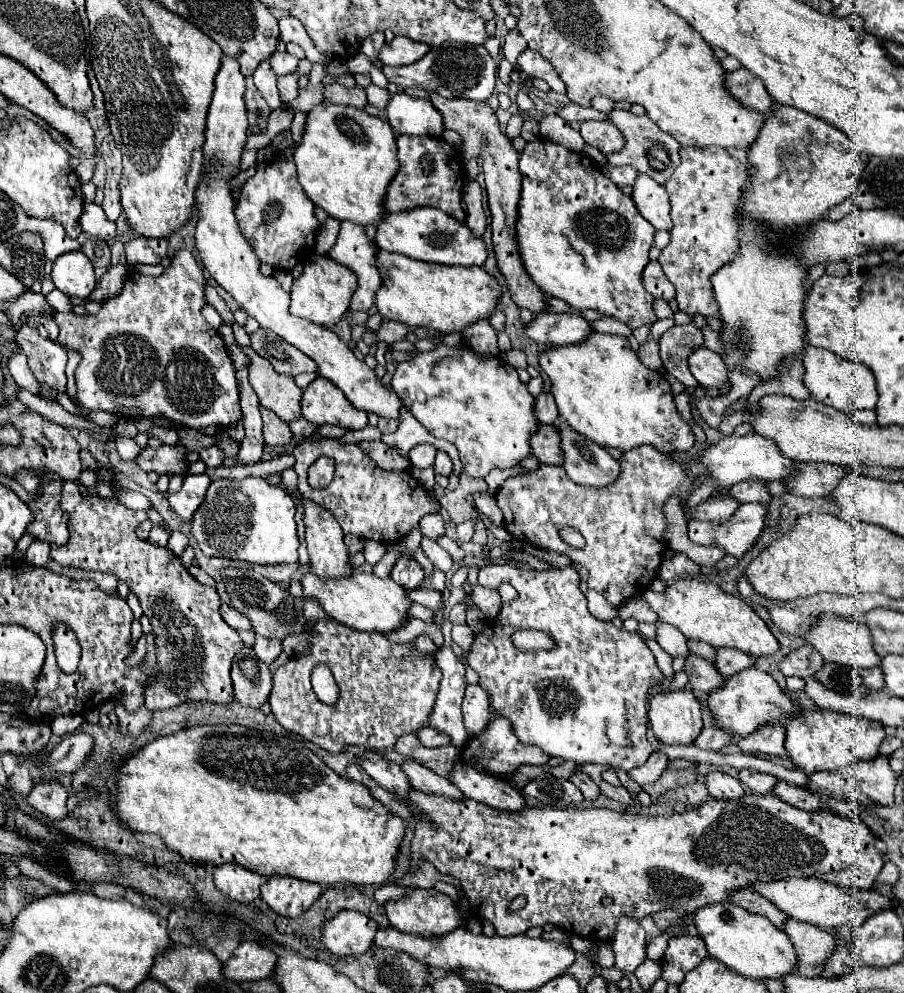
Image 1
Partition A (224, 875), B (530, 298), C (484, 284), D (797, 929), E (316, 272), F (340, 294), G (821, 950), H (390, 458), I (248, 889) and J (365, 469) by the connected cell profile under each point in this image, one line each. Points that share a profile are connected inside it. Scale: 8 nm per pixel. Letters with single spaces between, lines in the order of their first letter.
A I
B
C
D G
E F
H
J

